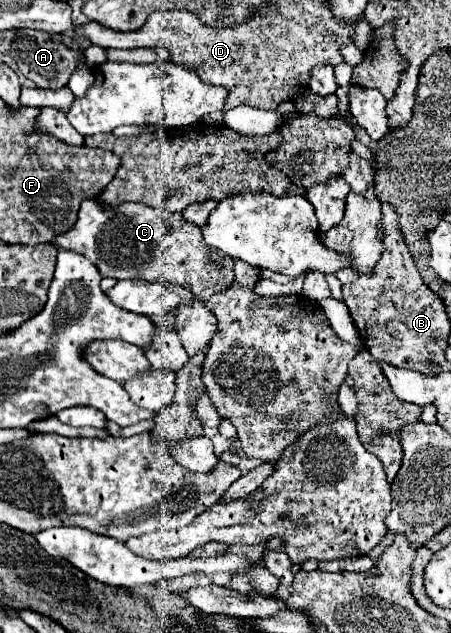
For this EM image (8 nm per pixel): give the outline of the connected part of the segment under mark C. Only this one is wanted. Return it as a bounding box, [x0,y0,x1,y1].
[53,196,233,302]

